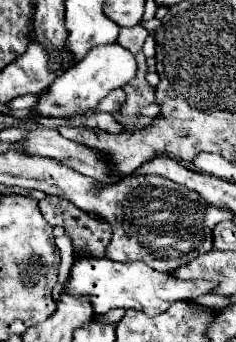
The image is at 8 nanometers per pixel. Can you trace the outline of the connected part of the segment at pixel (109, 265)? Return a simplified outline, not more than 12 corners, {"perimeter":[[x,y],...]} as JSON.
{"perimeter":[[143,261],[73,263],[65,289],[93,311],[155,317],[175,301],[213,293]]}

